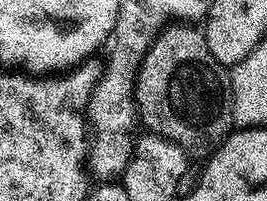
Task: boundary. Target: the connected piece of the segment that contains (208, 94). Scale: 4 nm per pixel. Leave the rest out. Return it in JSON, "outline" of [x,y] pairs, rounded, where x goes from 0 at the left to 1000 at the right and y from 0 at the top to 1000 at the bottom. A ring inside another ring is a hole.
{"outline":[[[648,119],[614,139],[603,174],[547,259],[517,338],[502,428],[506,517],[521,592],[558,662],[648,706],[727,786],[764,786],[813,751],[873,632],[861,373],[850,333],[813,308],[779,239],[768,164],[704,119]]]}

